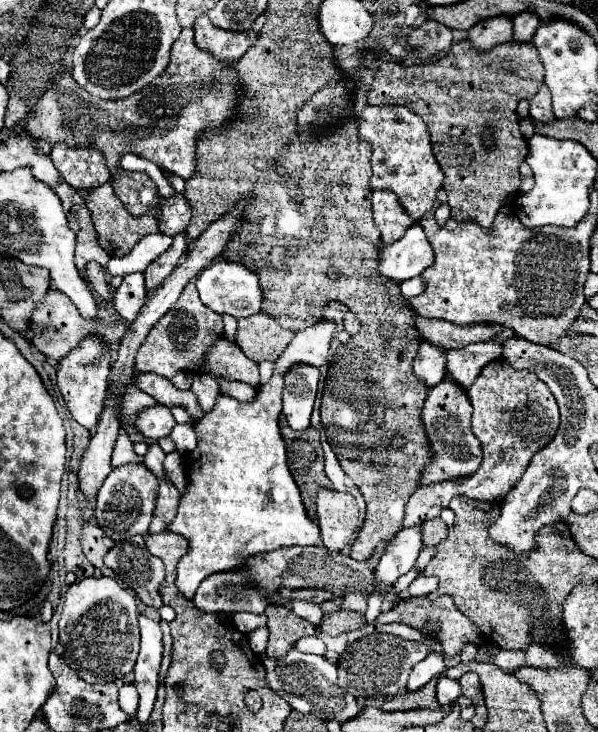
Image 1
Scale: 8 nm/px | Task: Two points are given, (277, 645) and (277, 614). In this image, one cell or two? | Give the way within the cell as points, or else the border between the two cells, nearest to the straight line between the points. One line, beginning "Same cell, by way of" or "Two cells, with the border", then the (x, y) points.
Same cell, by way of (275, 644)

